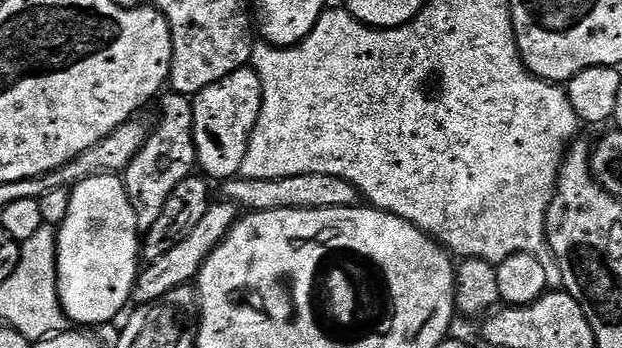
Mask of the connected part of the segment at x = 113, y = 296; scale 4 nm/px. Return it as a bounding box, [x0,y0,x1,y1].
[57,174,143,328]

